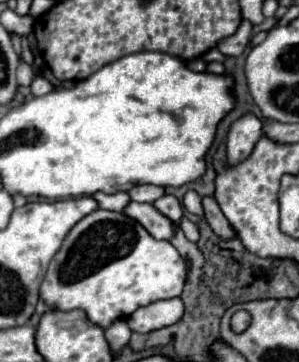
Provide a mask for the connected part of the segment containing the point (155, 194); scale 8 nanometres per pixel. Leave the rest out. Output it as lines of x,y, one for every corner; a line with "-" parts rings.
140,185
140,187
132,187
132,191
128,191
132,201
138,203
154,203
158,197
164,195
164,187
158,185

